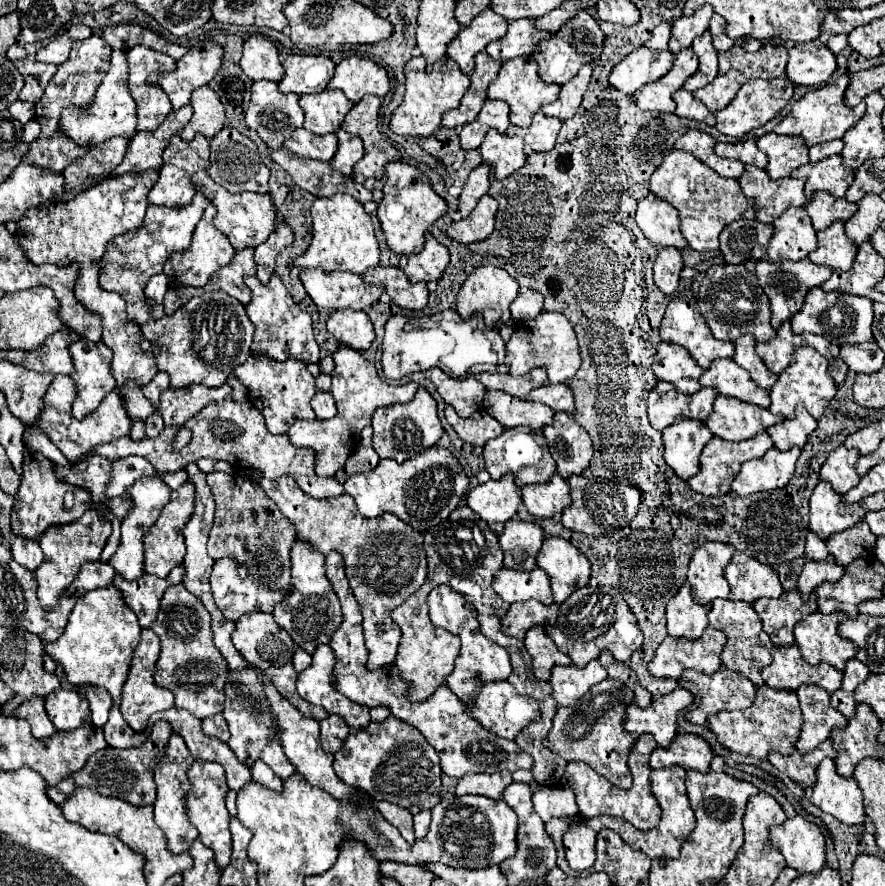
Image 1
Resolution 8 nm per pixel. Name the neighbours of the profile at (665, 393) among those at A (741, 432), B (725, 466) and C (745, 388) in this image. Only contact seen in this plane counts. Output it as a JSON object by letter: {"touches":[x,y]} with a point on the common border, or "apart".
{"A":{"touches":[712,408]},"B":"apart","C":{"touches":[711,387]}}

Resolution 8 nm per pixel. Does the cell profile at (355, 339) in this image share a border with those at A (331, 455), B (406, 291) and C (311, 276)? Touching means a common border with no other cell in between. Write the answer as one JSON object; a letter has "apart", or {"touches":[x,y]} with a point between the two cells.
{"A":{"touches":[350,347]},"B":"apart","C":{"touches":[349,308]}}

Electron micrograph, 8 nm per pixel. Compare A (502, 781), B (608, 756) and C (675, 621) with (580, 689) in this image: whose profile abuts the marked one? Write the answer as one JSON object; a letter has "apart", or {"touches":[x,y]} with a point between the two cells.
{"A":"apart","B":{"touches":[582,696]},"C":"apart"}

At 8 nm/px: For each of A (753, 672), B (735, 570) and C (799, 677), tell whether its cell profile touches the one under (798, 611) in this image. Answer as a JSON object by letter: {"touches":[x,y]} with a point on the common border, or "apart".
{"A":{"touches":[762,625]},"B":{"touches":[768,597]},"C":{"touches":[784,645]}}

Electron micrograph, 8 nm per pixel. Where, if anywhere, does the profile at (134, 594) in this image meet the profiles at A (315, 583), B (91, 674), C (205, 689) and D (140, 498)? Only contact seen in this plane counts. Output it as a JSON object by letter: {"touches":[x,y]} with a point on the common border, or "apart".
{"A":"apart","B":{"touches":[128,605]},"C":{"touches":[161,600]},"D":{"touches":[128,579]}}

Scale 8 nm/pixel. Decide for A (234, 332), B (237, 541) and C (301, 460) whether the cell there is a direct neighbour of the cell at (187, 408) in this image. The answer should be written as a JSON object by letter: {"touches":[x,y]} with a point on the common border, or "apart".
{"A":{"touches":[198,384]},"B":"apart","C":{"touches":[197,412]}}

